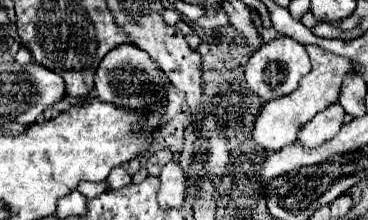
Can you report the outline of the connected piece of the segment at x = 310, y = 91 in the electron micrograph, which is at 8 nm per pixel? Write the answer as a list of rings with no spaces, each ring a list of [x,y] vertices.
[[[308,45],[306,47],[310,57],[312,57],[312,71],[300,81],[298,89],[292,95],[284,95],[280,99],[272,99],[266,101],[260,109],[260,113],[256,115],[254,127],[252,127],[252,139],[256,145],[260,145],[262,149],[272,149],[278,151],[286,145],[296,143],[300,129],[320,111],[324,111],[324,107],[328,107],[330,103],[338,101],[338,91],[342,85],[344,75],[352,69],[352,61],[346,57],[336,57],[316,45]]]

